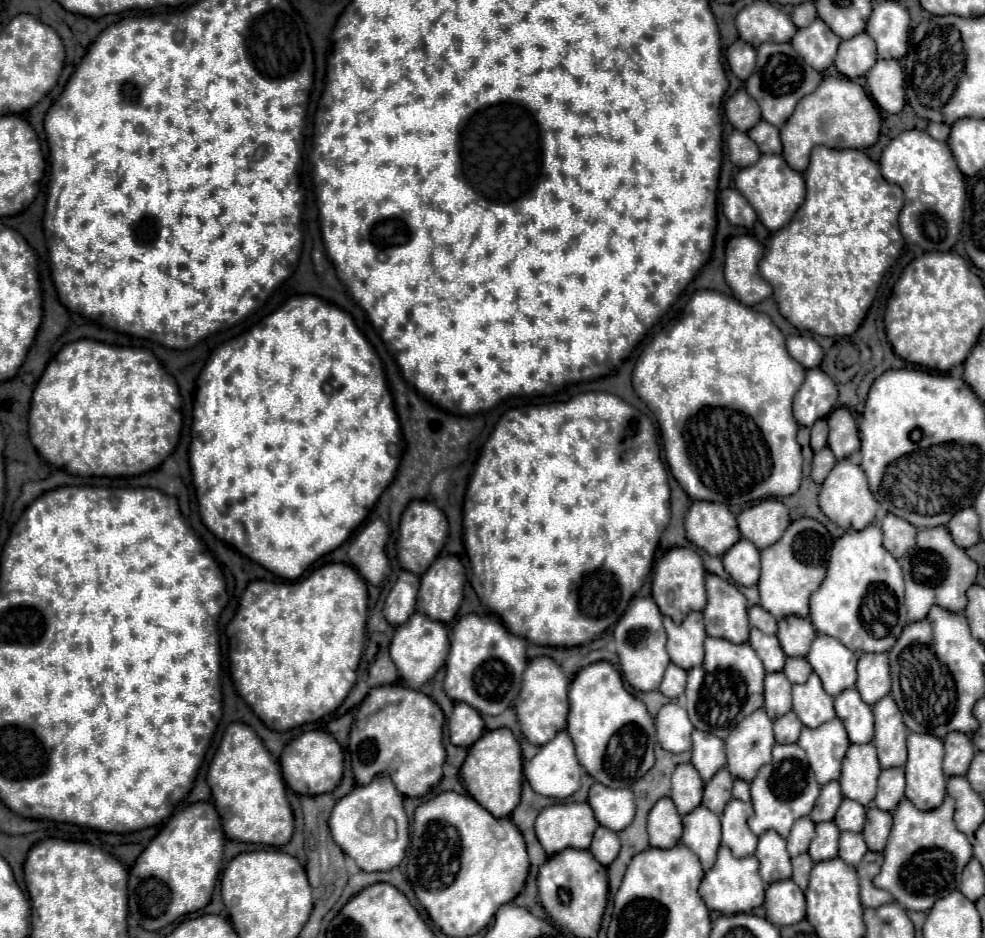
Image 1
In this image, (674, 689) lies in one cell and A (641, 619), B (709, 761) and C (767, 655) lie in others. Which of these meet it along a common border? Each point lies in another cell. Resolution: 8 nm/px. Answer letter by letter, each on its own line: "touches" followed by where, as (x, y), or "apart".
A: touches (663, 674)
B: apart
C: apart

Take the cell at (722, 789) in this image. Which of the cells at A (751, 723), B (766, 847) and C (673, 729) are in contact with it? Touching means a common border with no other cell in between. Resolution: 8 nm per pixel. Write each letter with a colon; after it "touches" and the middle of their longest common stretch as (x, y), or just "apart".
A: touches (729, 772)
B: apart
C: apart

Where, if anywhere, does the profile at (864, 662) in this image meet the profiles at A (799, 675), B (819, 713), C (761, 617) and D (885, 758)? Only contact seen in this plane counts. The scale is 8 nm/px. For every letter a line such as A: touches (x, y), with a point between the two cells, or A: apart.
A: apart
B: apart
C: apart
D: touches (879, 700)

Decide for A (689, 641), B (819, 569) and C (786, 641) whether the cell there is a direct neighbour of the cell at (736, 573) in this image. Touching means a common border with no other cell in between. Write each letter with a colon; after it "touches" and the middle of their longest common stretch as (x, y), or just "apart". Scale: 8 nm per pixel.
A: apart
B: touches (760, 567)
C: apart

